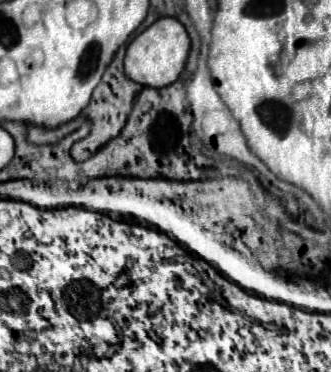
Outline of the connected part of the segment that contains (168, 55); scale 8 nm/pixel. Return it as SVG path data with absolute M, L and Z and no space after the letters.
M169 16L159 18L147 30L143 30L137 38L133 38L131 44L127 46L125 74L129 76L129 80L141 86L149 86L149 88L169 86L183 72L189 48L191 48L191 42L183 24L177 18L169 18Z

